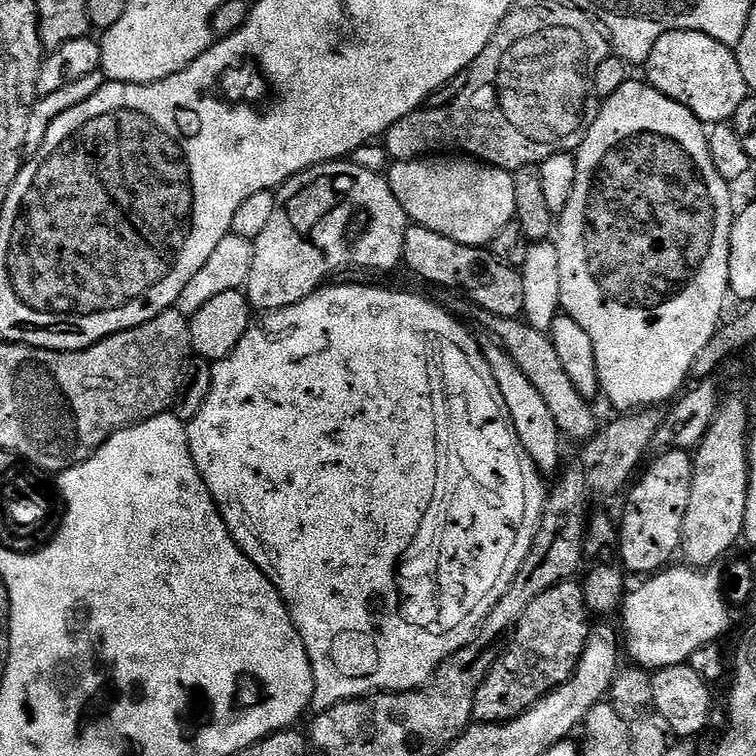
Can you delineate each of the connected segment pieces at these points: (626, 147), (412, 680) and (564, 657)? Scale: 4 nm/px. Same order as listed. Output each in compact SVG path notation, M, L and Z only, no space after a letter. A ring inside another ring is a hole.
M636 78L629 79L628 83L622 86L622 90L618 90L601 103L597 117L594 118L594 126L590 126L582 146L576 149L574 155L574 194L570 202L566 202L566 210L559 213L558 235L554 240L561 278L560 307L563 315L574 318L574 322L578 322L578 326L582 326L586 334L590 334L590 340L594 342L596 350L596 369L599 372L602 396L617 408L617 413L627 414L633 410L667 405L675 401L689 383L688 375L693 375L698 354L706 350L706 342L714 338L716 329L720 327L724 299L729 299L730 296L730 230L734 219L734 207L732 208L732 192L728 189L731 188L729 181L724 180L722 174L718 174L718 170L714 170L714 158L710 158L705 123L686 106L672 101L647 82L639 84Z
M336 284L336 285L334 285L334 286L333 286L333 288L328 288L328 287L329 287L329 286L321 286L321 287L319 287L319 288L317 288L317 290L316 290L316 292L315 292L315 293L314 293L314 294L310 294L310 295L309 295L309 296L307 296L307 298L305 298L305 300L303 300L303 301L302 301L302 302L294 302L294 306L286 306L286 307L285 307L285 308L279 308L279 309L278 309L278 310L274 310L274 311L273 311L273 312L266 312L266 313L263 313L263 315L261 315L261 316L260 316L260 317L259 317L259 318L256 318L256 319L253 319L253 321L252 321L252 323L251 323L251 324L249 324L249 326L248 326L248 329L247 329L247 330L246 330L246 334L245 334L245 335L244 335L244 337L243 337L243 338L242 338L242 342L238 342L238 346L234 346L234 350L233 350L233 351L232 351L232 353L231 353L231 354L230 354L230 355L228 355L228 357L227 357L227 358L225 358L225 360L218 360L218 361L215 361L215 363L213 363L213 366L212 366L212 385L211 385L211 386L210 386L210 398L206 398L206 402L202 402L202 410L198 410L198 414L197 414L197 415L196 415L196 417L195 417L195 418L194 418L194 419L193 419L193 420L189 420L189 421L187 421L187 424L186 424L186 427L187 427L187 430L188 430L188 445L189 445L189 446L190 446L190 454L191 454L191 455L192 455L192 457L193 457L193 458L194 458L194 466L198 466L198 474L202 474L202 482L206 482L206 486L207 486L207 487L208 487L208 489L209 489L209 490L210 490L210 494L211 494L211 495L212 495L212 497L213 497L213 498L214 498L214 502L215 502L215 503L216 503L216 509L217 509L217 510L218 510L218 511L220 511L220 513L221 513L221 514L222 514L222 518L223 518L223 519L224 519L224 521L225 521L225 522L226 522L226 526L227 526L227 527L228 527L228 529L229 529L229 530L230 530L230 534L231 534L231 535L232 535L232 537L233 537L233 538L234 538L234 542L235 542L235 543L236 543L236 545L237 545L237 546L239 546L239 547L240 547L240 548L241 548L241 549L242 549L242 551L243 551L243 552L244 552L244 553L246 553L246 554L247 554L247 555L248 555L248 556L249 556L249 558L250 558L250 559L252 559L252 561L253 561L253 562L254 562L254 563L255 563L255 564L256 564L256 565L257 565L257 566L259 566L259 567L260 567L260 569L261 569L261 570L262 570L262 574L266 574L266 578L267 578L267 579L268 579L268 581L270 581L270 582L271 582L271 584L272 584L272 585L273 585L273 586L275 586L275 588L276 588L276 589L277 589L277 590L279 590L279 592L280 592L280 596L281 596L281 597L282 597L282 598L283 598L283 599L284 599L284 605L285 605L285 606L286 606L286 607L288 607L288 613L289 613L289 614L290 614L290 618L291 618L291 619L292 619L292 621L293 621L293 622L294 622L294 626L295 626L295 627L296 627L296 629L297 629L297 630L298 630L298 634L299 634L299 635L300 635L300 637L301 637L301 638L302 638L302 642L303 642L303 643L304 643L304 645L305 645L305 646L306 646L306 654L307 654L307 655L308 655L308 657L309 657L309 658L310 658L310 666L311 666L311 667L312 667L312 673L313 673L313 674L314 674L314 694L313 694L313 695L312 695L312 708L313 708L313 709L315 709L315 711L316 711L316 712L325 712L325 711L326 711L326 710L327 710L327 709L328 709L328 708L333 708L333 706L335 706L335 704L341 704L341 703L342 703L342 701L343 701L343 700L359 700L359 699L360 699L360 697L361 697L361 696L367 696L367 695L369 695L369 694L375 694L375 693L377 693L377 692L409 692L409 691L410 691L410 690L412 690L412 689L414 689L414 688L420 688L420 687L422 687L422 686L423 686L423 684L427 684L427 683L428 683L428 679L430 679L430 677L431 677L431 676L433 676L433 674L434 674L434 673L435 673L435 672L436 672L436 671L437 671L437 670L438 670L438 666L439 666L439 665L440 665L440 664L441 664L441 663L442 663L442 661L443 661L443 660L448 660L448 659L450 659L450 657L451 657L451 656L453 656L453 655L454 655L454 653L456 653L456 652L457 652L457 651L458 651L458 650L462 650L462 646L466 646L466 645L467 645L467 644L468 644L468 643L469 643L469 642L470 642L470 641L472 641L472 639L473 639L473 638L474 638L474 637L475 637L475 636L476 636L476 632L477 632L477 631L478 631L478 630L479 630L479 629L480 629L480 623L481 623L481 622L483 622L483 620L485 620L485 618L487 618L487 617L488 617L488 615L489 615L489 614L490 614L490 610L491 610L491 609L492 609L492 608L493 608L493 607L494 607L494 606L495 606L495 604L496 604L496 603L497 603L497 602L498 602L498 598L502 598L502 594L506 594L506 590L507 590L507 589L508 589L508 588L509 588L509 586L510 586L510 585L511 585L511 584L512 584L512 583L513 583L513 582L514 582L514 578L515 578L515 577L516 577L516 575L517 575L517 574L518 574L518 570L519 570L519 569L520 569L520 567L521 567L521 566L522 566L522 562L523 562L523 561L524 561L524 559L525 559L525 558L526 558L526 554L527 554L527 553L528 553L528 551L529 551L529 550L530 550L530 546L531 546L531 545L532 545L532 543L533 543L533 542L534 542L534 538L535 538L535 537L536 537L536 527L538 527L538 526L539 526L539 525L540 525L540 516L541 516L541 514L543 514L543 512L544 512L544 505L545 505L545 503L546 503L546 484L545 484L545 488L544 488L544 480L545 480L545 477L544 477L544 476L543 476L543 475L542 475L542 474L541 474L541 472L540 472L540 471L538 471L538 470L537 470L537 469L536 469L536 466L535 466L535 464L533 464L533 462L532 462L532 459L531 459L531 458L529 458L529 456L528 456L528 455L527 455L527 454L526 454L526 450L525 450L525 449L524 449L524 448L523 448L523 446L521 446L521 444L520 444L520 439L518 439L518 437L517 437L517 436L516 436L516 431L515 431L515 430L514 430L514 426L513 426L513 425L512 425L512 417L511 417L511 416L509 416L509 414L508 414L508 407L507 407L507 406L506 406L506 402L505 402L505 401L504 401L504 399L503 399L503 398L502 398L502 394L501 394L501 393L500 393L500 391L499 391L499 390L498 390L498 382L496 382L496 381L495 381L495 380L494 380L494 374L493 374L493 373L492 373L492 371L491 371L491 370L490 370L490 366L489 366L489 365L488 365L488 363L487 363L487 362L486 362L486 358L485 358L485 357L484 357L484 349L483 349L483 347L482 347L482 344L481 344L481 341L479 341L479 342L478 342L478 341L476 341L476 340L475 340L475 338L474 338L474 337L472 337L472 336L471 336L471 334L470 334L470 333L468 333L468 332L467 332L467 330L466 330L466 329L464 329L464 328L463 328L463 326L462 326L462 325L460 325L460 324L459 324L459 322L458 322L458 321L456 321L456 320L455 320L455 318L456 318L456 319L457 319L457 317L456 317L456 316L455 316L455 315L453 315L453 313L452 313L452 312L451 312L451 311L449 311L449 312L450 312L450 313L448 313L448 312L447 312L447 310L446 310L446 309L444 309L444 308L439 308L439 306L438 306L438 305L436 305L436 304L431 304L431 302L430 302L430 301L428 301L428 300L427 300L427 298L426 298L426 297L424 297L424 296L395 296L395 294L394 294L394 293L392 293L392 292L391 292L391 290L390 290L390 289L388 289L388 288L367 288L367 286L366 286L366 285L364 285L364 284ZM458 452L462 452L462 456L464 456L464 458L462 458L462 460L464 460L464 464L462 464L462 466L464 466L464 470L462 470L462 472L456 472L456 468L458 468L458 464L456 464L456 460L458 460L458 458L456 458L456 456L458 456Z
M575 579L564 580L550 590L546 590L546 594L538 594L538 598L534 598L530 606L526 606L526 614L522 614L507 648L486 674L482 686L478 686L472 711L473 721L481 724L504 724L508 720L517 720L523 712L535 706L542 697L566 683L576 673L578 662L588 645L590 631L588 619L590 619L590 613L586 606L583 583Z

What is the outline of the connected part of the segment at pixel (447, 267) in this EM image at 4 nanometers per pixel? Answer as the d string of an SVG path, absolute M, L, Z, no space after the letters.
M412 224L406 230L402 264L428 284L437 284L440 288L457 288L475 307L490 314L510 318L523 313L521 273L498 262L498 258L494 258L487 247L466 246L462 242L454 242L454 238L434 234L434 230L426 230L421 224Z

